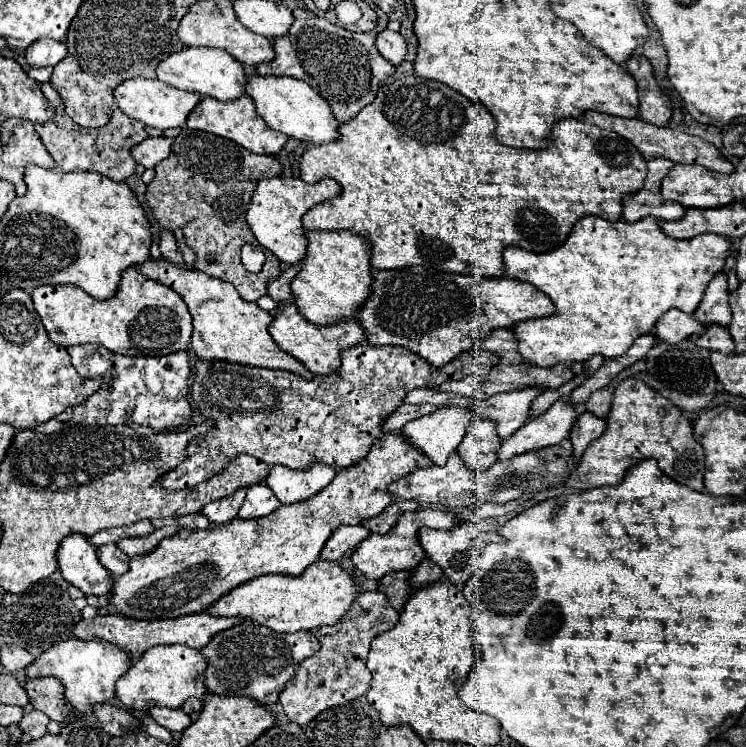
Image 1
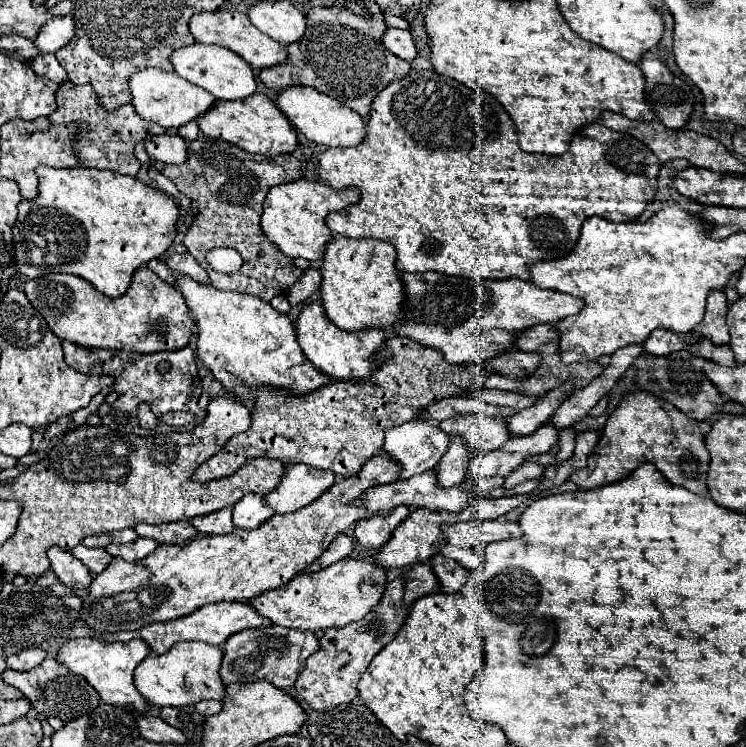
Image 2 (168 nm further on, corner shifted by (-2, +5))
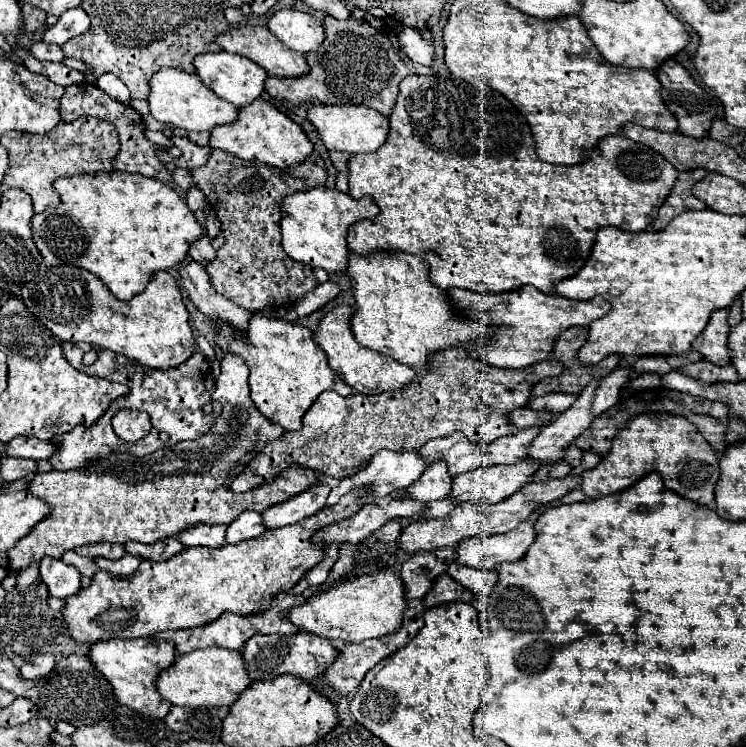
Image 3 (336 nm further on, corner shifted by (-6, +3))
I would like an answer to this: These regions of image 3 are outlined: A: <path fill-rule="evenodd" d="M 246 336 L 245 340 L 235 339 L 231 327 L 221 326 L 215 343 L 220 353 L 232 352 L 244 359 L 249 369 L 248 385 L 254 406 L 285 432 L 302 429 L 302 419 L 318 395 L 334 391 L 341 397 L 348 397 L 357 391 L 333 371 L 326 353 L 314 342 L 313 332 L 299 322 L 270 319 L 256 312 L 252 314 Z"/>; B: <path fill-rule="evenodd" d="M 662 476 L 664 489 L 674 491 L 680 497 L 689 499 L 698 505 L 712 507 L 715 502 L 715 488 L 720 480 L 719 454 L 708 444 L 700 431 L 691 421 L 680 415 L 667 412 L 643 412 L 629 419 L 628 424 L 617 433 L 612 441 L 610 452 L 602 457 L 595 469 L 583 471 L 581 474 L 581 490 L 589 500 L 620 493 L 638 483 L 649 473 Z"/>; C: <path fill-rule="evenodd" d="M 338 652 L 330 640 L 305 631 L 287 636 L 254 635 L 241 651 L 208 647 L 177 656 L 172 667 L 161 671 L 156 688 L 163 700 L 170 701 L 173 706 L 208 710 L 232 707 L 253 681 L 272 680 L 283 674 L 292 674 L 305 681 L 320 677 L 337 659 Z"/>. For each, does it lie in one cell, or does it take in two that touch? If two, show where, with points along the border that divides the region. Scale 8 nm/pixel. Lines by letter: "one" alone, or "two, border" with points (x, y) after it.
A: one
B: one
C: two, border (241, 651), (242, 658), (246, 663), (247, 674), (253, 680)

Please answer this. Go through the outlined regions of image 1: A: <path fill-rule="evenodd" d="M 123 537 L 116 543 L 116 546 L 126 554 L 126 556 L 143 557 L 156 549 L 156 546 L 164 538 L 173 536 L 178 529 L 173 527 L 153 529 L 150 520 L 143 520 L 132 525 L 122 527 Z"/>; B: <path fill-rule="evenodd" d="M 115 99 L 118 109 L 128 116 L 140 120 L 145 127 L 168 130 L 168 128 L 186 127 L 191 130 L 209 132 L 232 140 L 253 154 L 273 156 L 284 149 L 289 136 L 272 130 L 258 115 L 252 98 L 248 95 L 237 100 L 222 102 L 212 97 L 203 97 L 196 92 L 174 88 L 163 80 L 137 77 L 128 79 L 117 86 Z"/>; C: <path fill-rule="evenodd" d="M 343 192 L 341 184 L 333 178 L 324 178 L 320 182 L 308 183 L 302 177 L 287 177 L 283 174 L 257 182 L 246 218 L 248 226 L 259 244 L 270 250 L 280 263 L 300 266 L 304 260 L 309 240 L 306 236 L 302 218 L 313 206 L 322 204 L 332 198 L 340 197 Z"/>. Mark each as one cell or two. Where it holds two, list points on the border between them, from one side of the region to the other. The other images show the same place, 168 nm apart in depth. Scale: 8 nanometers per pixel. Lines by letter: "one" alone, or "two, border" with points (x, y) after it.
A: two, border (155, 530), (147, 535), (123, 537)
B: two, border (203, 97), (186, 119), (186, 126)
C: one

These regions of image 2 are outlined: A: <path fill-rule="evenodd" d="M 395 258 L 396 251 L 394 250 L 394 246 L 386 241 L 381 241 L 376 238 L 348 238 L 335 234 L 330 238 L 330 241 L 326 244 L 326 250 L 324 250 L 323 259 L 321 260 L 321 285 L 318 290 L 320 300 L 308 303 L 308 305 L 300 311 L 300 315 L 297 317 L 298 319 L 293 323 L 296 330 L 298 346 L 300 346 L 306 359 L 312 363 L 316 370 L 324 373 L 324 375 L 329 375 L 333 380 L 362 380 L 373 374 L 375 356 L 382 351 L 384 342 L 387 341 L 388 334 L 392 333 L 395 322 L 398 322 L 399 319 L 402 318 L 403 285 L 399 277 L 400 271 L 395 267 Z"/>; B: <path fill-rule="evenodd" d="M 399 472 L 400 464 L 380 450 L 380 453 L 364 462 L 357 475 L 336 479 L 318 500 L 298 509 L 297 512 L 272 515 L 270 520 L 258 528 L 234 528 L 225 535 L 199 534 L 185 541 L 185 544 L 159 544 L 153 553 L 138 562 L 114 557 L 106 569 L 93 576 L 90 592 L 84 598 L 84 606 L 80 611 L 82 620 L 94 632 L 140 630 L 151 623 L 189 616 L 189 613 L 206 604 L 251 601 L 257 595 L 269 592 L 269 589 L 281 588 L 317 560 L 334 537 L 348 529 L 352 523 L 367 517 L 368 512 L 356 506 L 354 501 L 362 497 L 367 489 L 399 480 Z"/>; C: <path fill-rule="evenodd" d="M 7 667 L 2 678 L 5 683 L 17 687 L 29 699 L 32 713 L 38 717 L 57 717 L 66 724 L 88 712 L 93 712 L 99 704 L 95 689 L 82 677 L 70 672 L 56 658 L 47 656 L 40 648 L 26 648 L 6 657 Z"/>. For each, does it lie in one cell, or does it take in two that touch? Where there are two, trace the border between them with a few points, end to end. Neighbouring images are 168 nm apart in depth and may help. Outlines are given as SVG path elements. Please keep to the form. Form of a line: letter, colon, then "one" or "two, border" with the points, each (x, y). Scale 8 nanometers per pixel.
A: two, border (319, 300), (325, 316), (343, 330), (357, 330), (359, 328), (377, 326), (388, 333)
B: one
C: two, border (46, 655), (39, 664), (29, 670), (20, 671), (9, 668)

